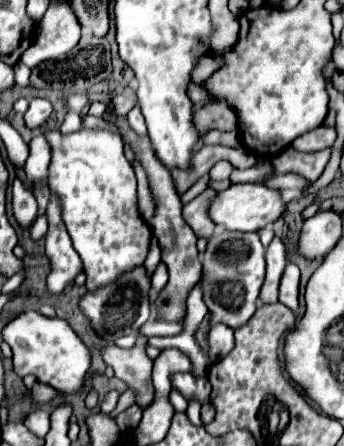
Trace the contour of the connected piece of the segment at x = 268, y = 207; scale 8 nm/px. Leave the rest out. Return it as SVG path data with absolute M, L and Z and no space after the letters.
M230 184L226 190L218 192L210 200L208 216L216 226L222 226L232 232L258 232L270 222L276 222L284 212L284 202L278 190L270 190L262 184Z

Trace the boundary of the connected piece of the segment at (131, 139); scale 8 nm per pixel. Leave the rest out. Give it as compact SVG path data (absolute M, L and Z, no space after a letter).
M112 100L106 102L106 112L104 112L102 118L104 118L106 124L118 128L124 142L130 146L130 150L134 152L134 156L142 164L142 168L148 176L148 184L150 184L154 204L156 204L156 212L152 216L150 226L152 226L152 232L156 234L156 238L160 242L162 260L166 262L168 272L170 272L168 284L156 294L156 300L154 300L154 306L158 306L158 316L156 318L164 320L164 322L182 322L184 316L186 316L186 298L188 298L190 290L196 286L196 282L200 280L200 274L202 274L202 266L200 266L200 260L198 260L198 248L196 248L196 236L194 236L192 228L182 218L182 204L180 204L180 196L174 190L170 170L162 168L162 162L154 156L154 148L150 144L150 138L148 136L138 136L128 126L126 116L116 116L114 112L110 112L110 104L112 104Z

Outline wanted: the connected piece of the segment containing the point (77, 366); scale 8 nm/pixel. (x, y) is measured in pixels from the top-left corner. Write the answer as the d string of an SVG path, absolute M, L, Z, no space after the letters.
M28 310L2 328L2 340L10 344L14 352L14 370L20 378L34 374L38 382L72 394L84 384L90 372L90 352L66 320L48 318L36 310Z

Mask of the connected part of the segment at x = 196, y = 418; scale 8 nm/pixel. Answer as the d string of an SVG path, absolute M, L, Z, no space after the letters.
M190 400L188 402L188 408L186 414L192 424L196 426L203 426L202 421L200 420L200 409L201 404L196 400Z

